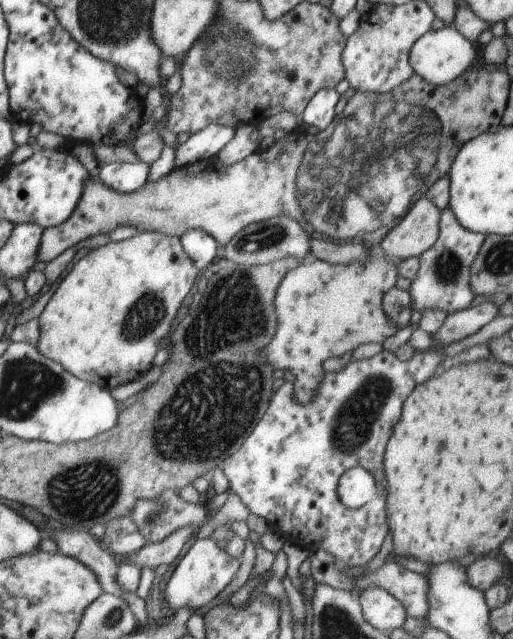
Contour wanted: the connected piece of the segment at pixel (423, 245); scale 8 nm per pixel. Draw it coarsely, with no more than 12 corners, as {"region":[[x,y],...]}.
{"region":[[429,195],[382,237],[395,261],[418,258],[439,239],[441,210]]}

